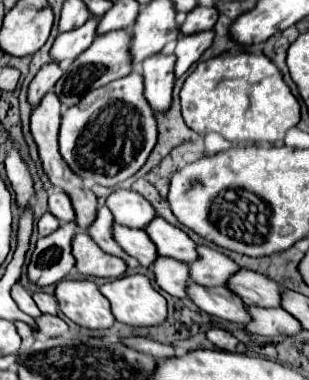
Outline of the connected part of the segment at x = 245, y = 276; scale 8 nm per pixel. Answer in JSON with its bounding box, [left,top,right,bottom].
[227,268,281,306]

